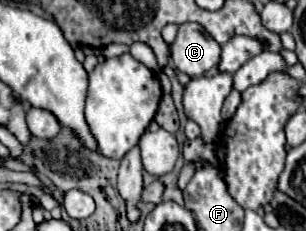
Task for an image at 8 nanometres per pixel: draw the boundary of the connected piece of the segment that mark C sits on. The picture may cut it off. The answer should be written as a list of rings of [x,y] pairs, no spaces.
[[[183,23],[179,25],[179,33],[171,45],[171,57],[173,57],[173,65],[187,73],[189,77],[201,77],[205,75],[209,69],[213,69],[219,63],[219,55],[221,55],[221,47],[219,43],[215,43],[215,39],[211,39],[203,27],[199,27],[197,23]]]

